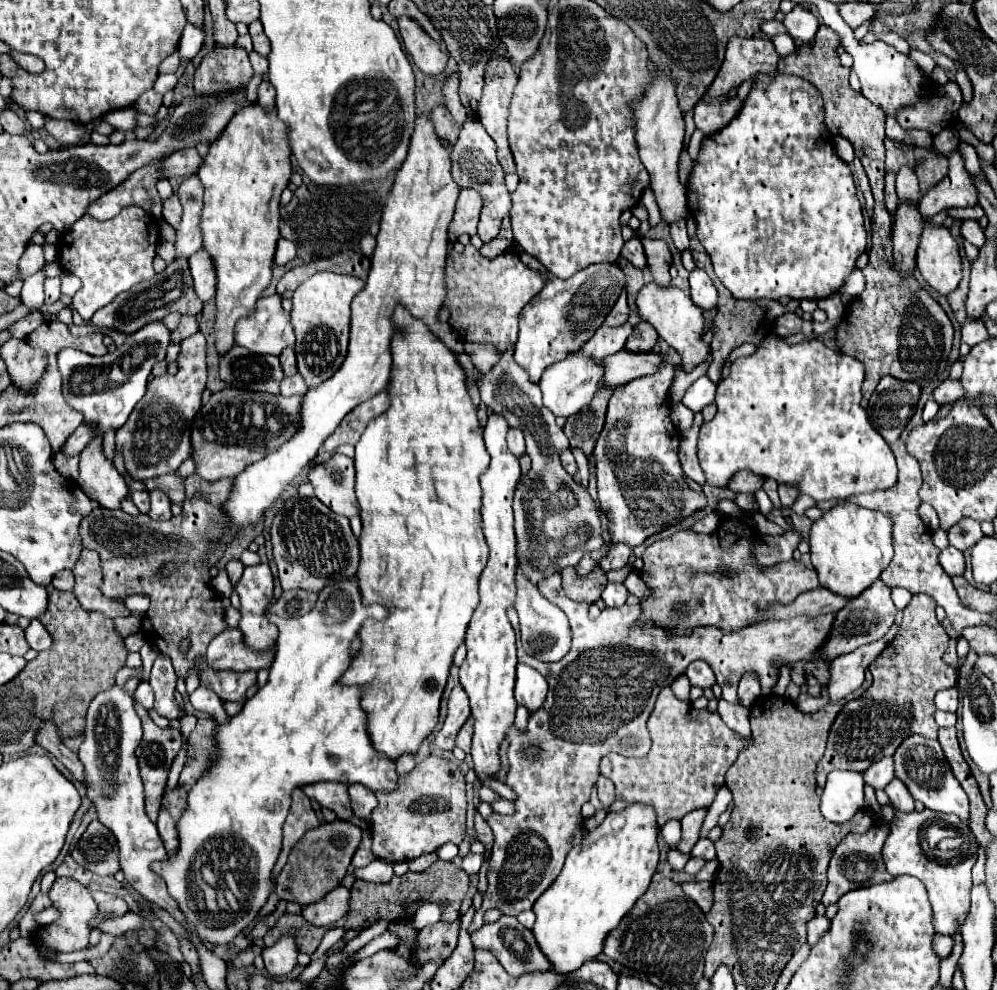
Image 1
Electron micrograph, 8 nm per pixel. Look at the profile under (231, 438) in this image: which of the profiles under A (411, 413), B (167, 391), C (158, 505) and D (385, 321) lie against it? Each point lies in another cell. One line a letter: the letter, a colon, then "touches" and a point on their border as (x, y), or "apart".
A: apart
B: touches (190, 431)
C: apart
D: touches (282, 445)

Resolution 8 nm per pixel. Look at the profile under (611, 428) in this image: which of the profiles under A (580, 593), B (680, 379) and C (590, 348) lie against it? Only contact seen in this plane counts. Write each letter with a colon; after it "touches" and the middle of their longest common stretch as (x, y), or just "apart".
A: touches (583, 576)
B: touches (672, 375)
C: apart

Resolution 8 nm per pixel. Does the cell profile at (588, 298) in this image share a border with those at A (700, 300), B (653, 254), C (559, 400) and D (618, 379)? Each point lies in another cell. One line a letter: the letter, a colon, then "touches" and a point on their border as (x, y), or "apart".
A: apart
B: apart
C: touches (553, 364)
D: apart

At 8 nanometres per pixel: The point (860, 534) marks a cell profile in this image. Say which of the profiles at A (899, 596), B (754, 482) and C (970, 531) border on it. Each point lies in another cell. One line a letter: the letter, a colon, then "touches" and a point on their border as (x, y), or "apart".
A: apart
B: apart
C: apart

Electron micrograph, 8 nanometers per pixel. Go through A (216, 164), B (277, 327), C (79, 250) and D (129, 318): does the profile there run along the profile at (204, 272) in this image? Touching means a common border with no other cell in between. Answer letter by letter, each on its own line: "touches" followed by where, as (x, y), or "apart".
A: touches (214, 268)
B: apart
C: apart
D: touches (193, 282)

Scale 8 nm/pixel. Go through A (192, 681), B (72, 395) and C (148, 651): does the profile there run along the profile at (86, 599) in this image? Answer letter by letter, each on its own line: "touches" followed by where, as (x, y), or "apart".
A: apart
B: apart
C: apart

